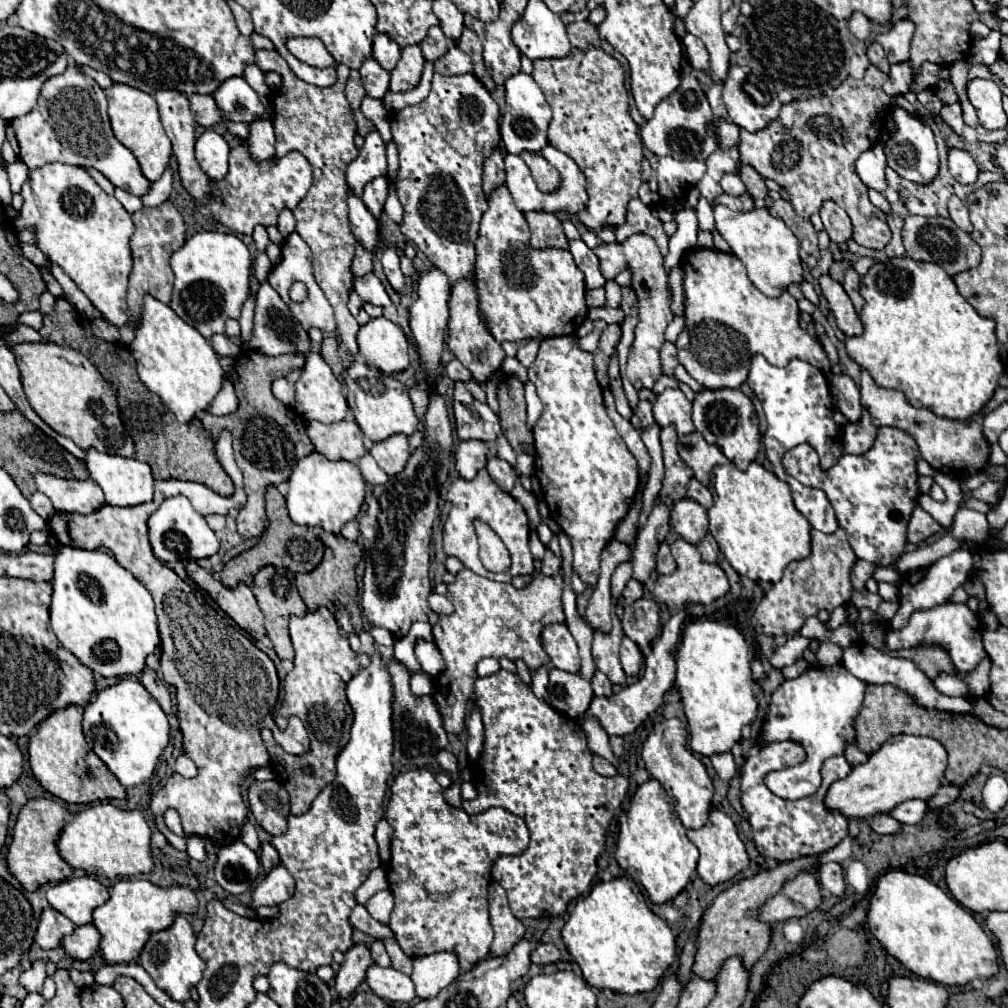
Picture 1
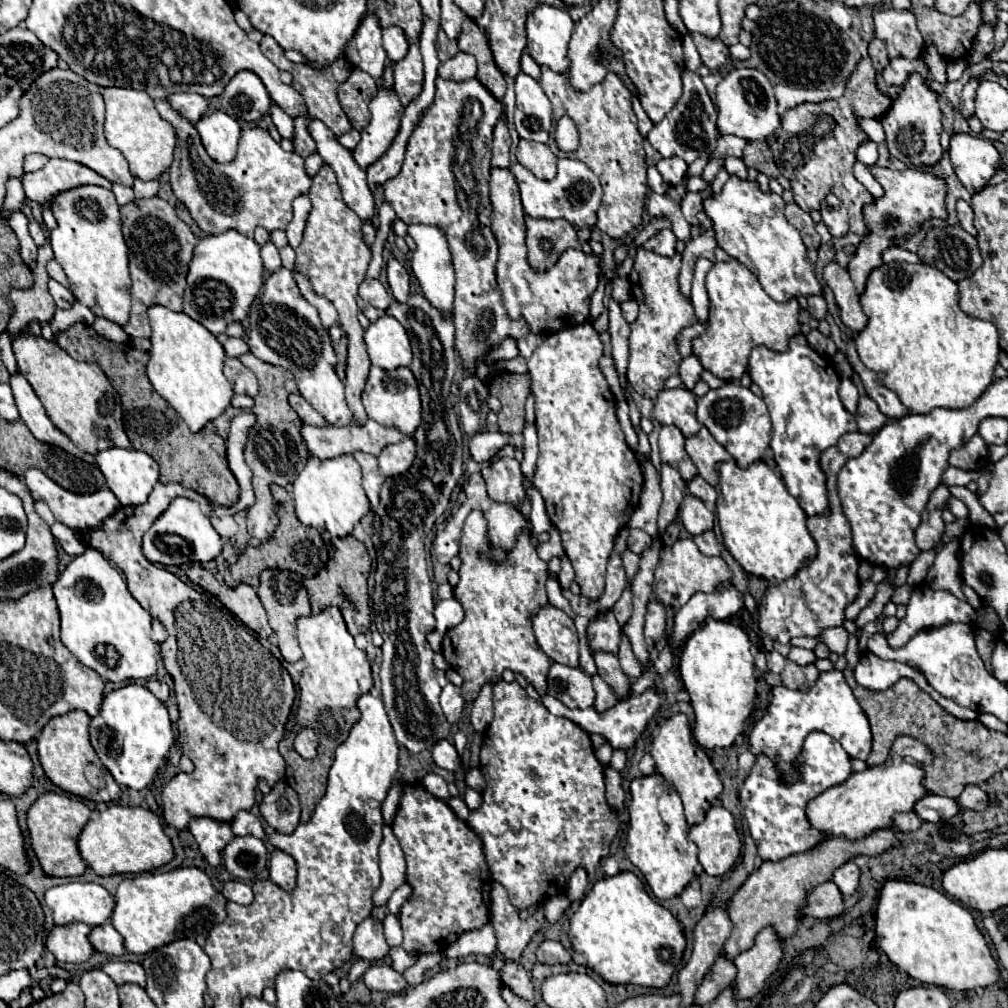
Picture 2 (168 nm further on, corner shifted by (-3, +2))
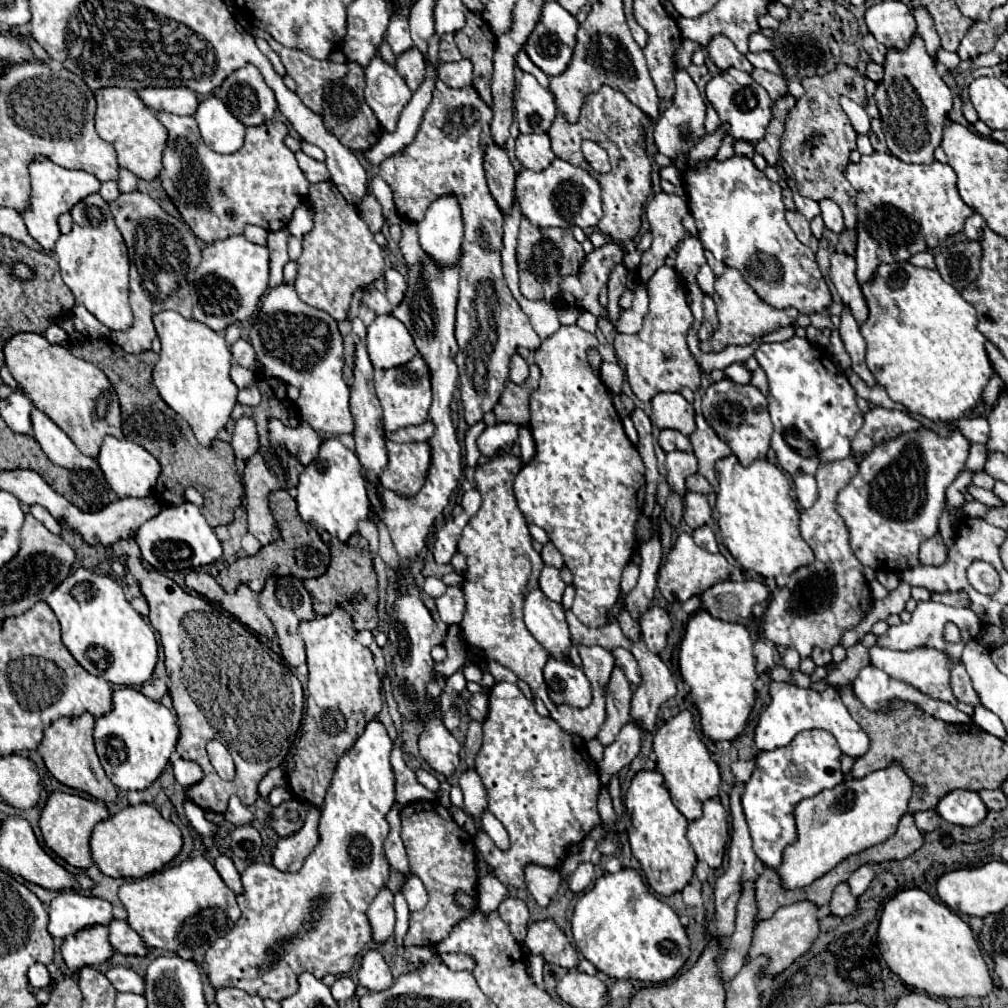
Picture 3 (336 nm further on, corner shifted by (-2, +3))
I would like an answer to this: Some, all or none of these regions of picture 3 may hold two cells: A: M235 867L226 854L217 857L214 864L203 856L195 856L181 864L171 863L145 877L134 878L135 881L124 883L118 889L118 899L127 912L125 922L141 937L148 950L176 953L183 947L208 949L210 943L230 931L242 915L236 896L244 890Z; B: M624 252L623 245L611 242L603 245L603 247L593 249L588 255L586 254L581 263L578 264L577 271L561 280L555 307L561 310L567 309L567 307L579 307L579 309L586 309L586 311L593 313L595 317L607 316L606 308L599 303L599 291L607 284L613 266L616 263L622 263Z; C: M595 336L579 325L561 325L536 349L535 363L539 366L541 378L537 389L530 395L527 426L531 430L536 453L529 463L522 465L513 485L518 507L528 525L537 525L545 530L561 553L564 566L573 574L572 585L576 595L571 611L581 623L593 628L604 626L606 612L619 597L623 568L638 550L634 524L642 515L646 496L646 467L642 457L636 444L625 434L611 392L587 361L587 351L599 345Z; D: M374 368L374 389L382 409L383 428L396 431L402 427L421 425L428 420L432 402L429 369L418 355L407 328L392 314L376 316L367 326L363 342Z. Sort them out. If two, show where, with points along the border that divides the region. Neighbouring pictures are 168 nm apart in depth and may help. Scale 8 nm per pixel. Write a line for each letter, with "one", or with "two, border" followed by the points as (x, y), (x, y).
A: two, border (214, 864), (213, 866), (220, 878), (236, 895)
B: one
C: one
D: two, border (417, 355), (415, 354), (403, 364), (374, 370)

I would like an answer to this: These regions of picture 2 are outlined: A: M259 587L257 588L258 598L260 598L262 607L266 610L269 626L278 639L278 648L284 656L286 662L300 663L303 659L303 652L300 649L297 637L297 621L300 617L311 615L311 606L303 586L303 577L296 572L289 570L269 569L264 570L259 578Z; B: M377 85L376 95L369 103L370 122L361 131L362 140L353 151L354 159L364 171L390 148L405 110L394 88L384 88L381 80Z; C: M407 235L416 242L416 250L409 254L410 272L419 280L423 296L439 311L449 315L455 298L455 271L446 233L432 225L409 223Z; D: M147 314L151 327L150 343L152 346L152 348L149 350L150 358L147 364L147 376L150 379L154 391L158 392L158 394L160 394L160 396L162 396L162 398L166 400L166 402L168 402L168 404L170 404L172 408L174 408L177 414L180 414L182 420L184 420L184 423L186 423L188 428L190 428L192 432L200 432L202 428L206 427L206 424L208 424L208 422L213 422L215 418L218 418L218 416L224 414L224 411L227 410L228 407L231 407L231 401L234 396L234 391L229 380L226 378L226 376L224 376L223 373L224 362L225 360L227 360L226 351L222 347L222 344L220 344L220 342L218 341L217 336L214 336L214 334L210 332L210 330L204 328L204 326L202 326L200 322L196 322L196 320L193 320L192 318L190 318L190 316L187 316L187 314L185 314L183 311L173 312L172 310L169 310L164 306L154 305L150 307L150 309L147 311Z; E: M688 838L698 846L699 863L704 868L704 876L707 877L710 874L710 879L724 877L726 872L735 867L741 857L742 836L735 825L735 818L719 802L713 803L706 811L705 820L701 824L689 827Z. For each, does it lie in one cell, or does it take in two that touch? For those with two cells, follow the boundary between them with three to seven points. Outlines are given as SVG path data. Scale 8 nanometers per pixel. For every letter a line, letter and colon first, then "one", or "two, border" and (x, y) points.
A: one
B: one
C: one
D: one
E: one

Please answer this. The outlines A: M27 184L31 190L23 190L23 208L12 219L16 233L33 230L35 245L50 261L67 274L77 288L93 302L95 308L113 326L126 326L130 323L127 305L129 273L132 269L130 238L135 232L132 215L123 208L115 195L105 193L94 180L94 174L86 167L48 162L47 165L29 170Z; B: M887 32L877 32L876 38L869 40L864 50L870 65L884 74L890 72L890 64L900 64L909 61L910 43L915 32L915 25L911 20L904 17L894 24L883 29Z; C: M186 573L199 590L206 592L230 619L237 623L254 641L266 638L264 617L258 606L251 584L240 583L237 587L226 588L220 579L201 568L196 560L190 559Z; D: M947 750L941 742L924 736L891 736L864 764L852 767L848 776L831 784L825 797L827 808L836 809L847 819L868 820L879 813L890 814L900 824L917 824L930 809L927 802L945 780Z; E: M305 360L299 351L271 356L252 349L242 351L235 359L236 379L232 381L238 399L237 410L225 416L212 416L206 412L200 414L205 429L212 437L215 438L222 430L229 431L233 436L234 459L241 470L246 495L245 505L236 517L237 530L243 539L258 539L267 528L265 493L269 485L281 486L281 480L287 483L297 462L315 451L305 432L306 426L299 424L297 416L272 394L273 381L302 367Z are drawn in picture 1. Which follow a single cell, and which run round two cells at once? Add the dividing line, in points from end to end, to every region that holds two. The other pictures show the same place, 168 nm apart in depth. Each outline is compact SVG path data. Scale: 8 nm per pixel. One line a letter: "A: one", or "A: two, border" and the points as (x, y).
A: one
B: two, border (874, 39), (882, 48), (890, 63)
C: one
D: two, border (925, 800), (921, 798), (907, 799), (886, 812)
E: one

